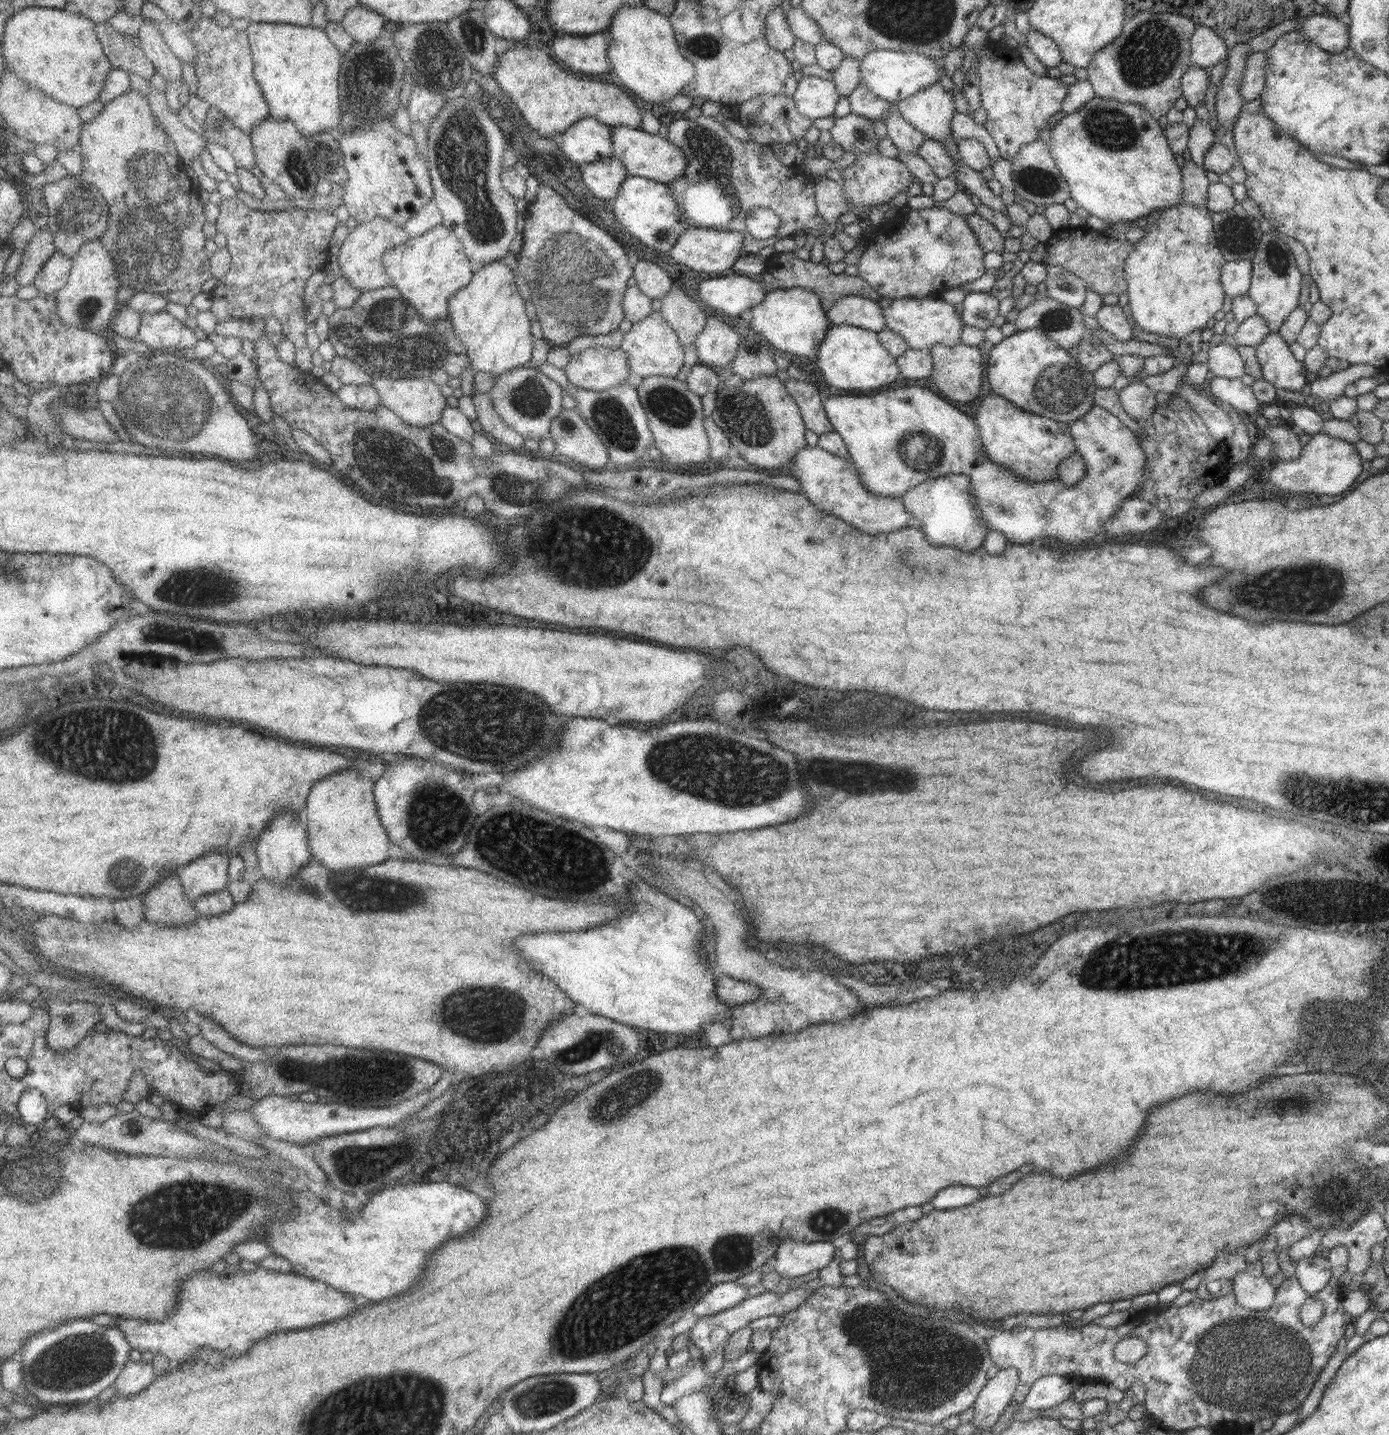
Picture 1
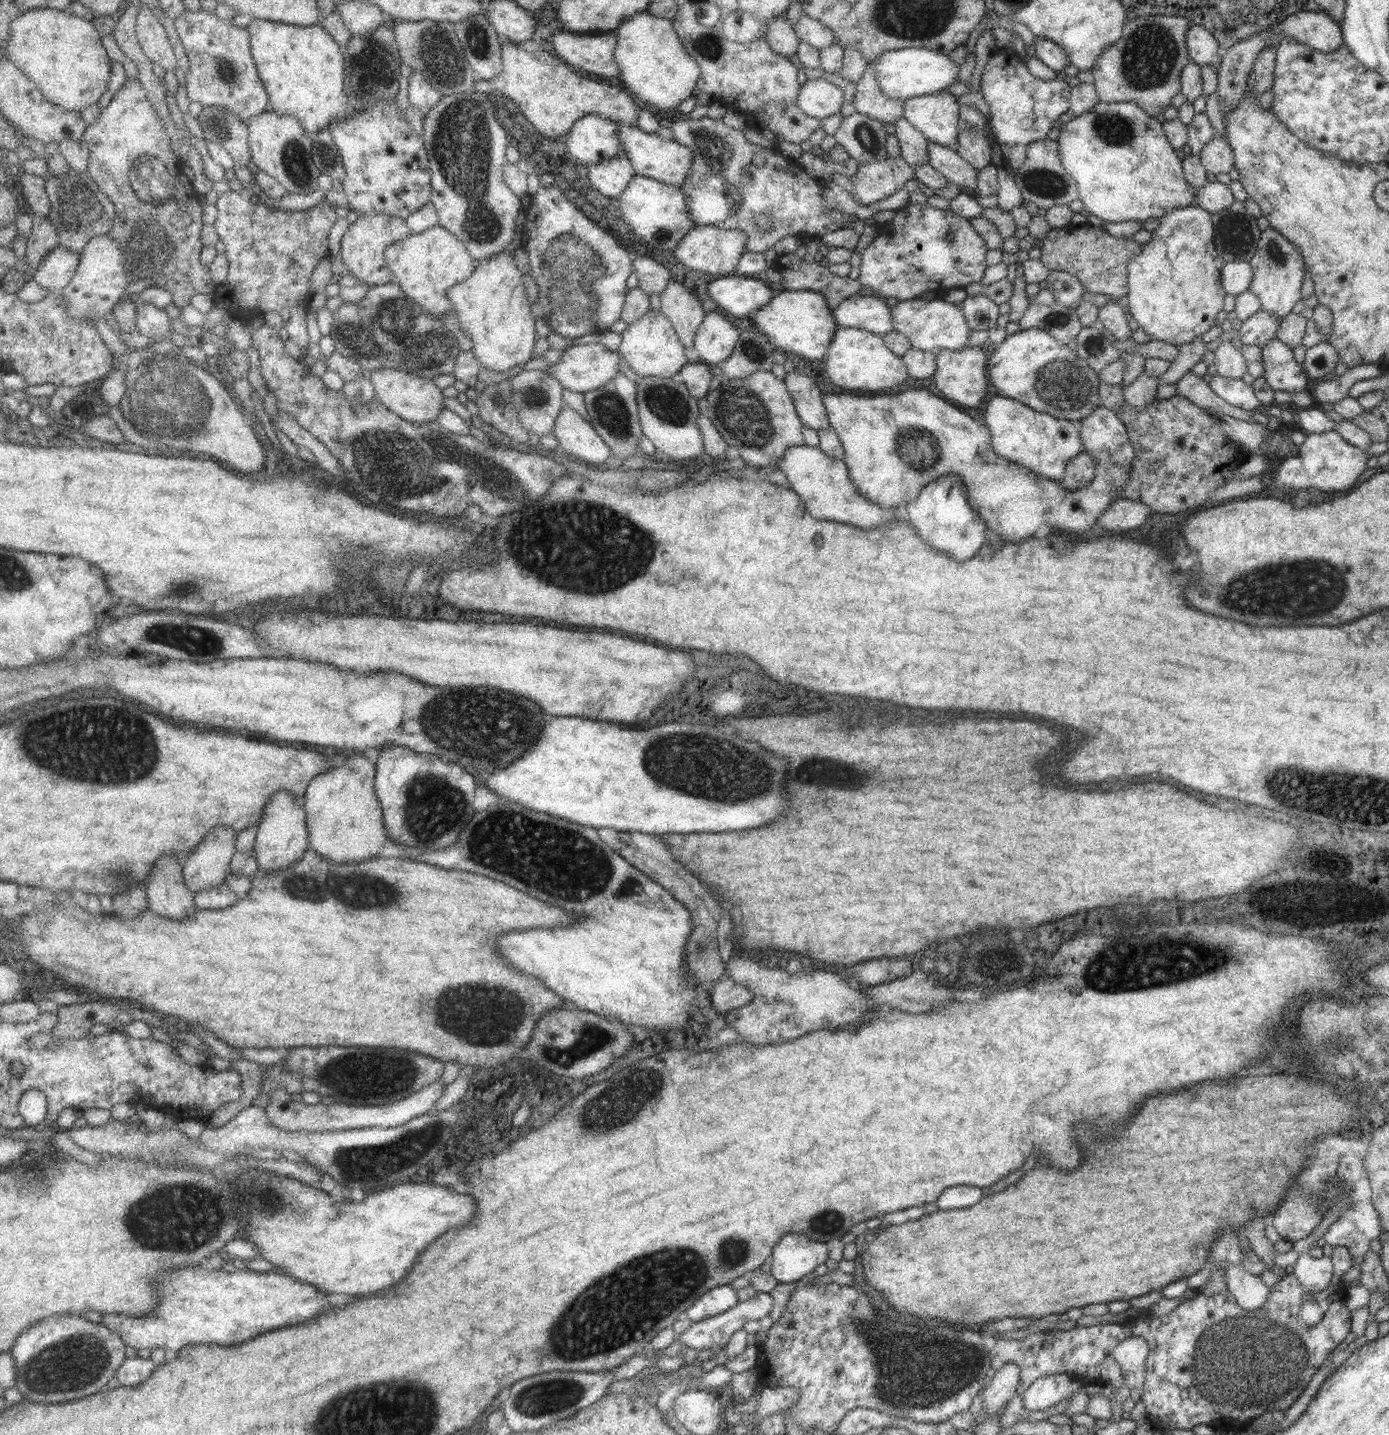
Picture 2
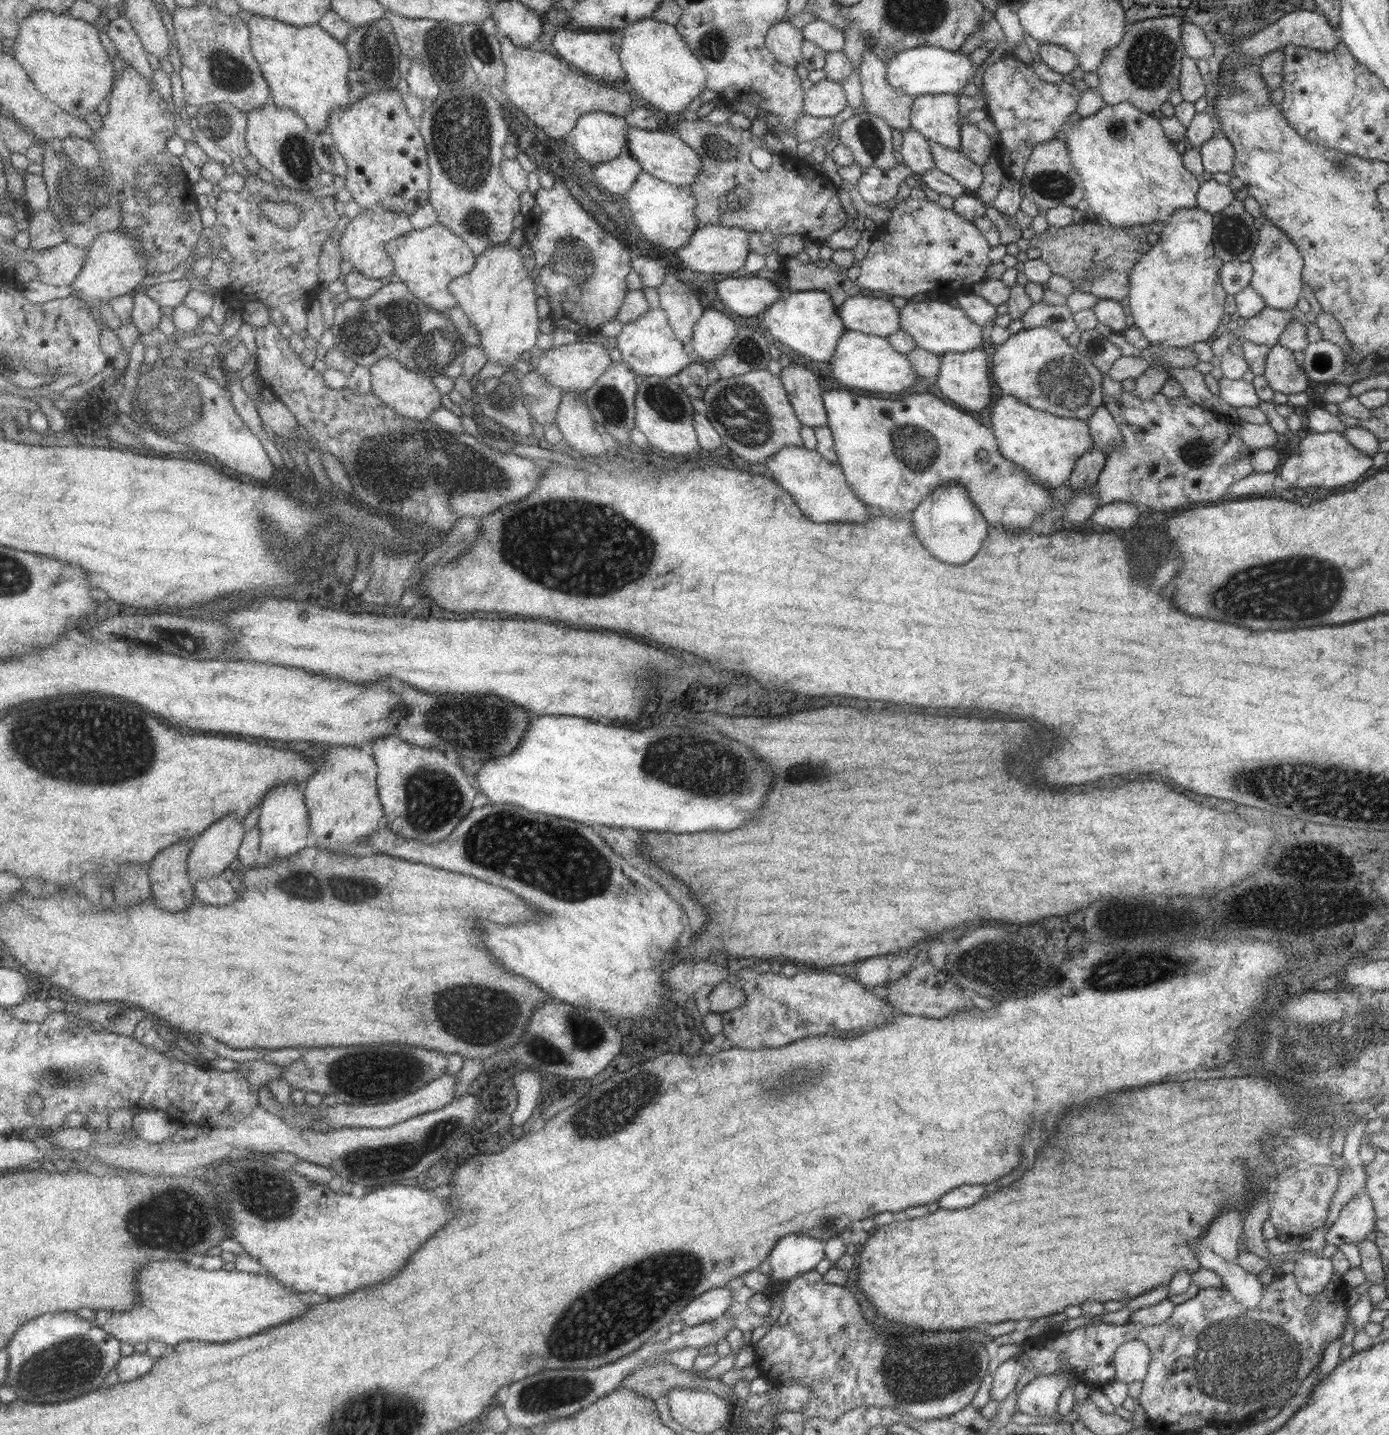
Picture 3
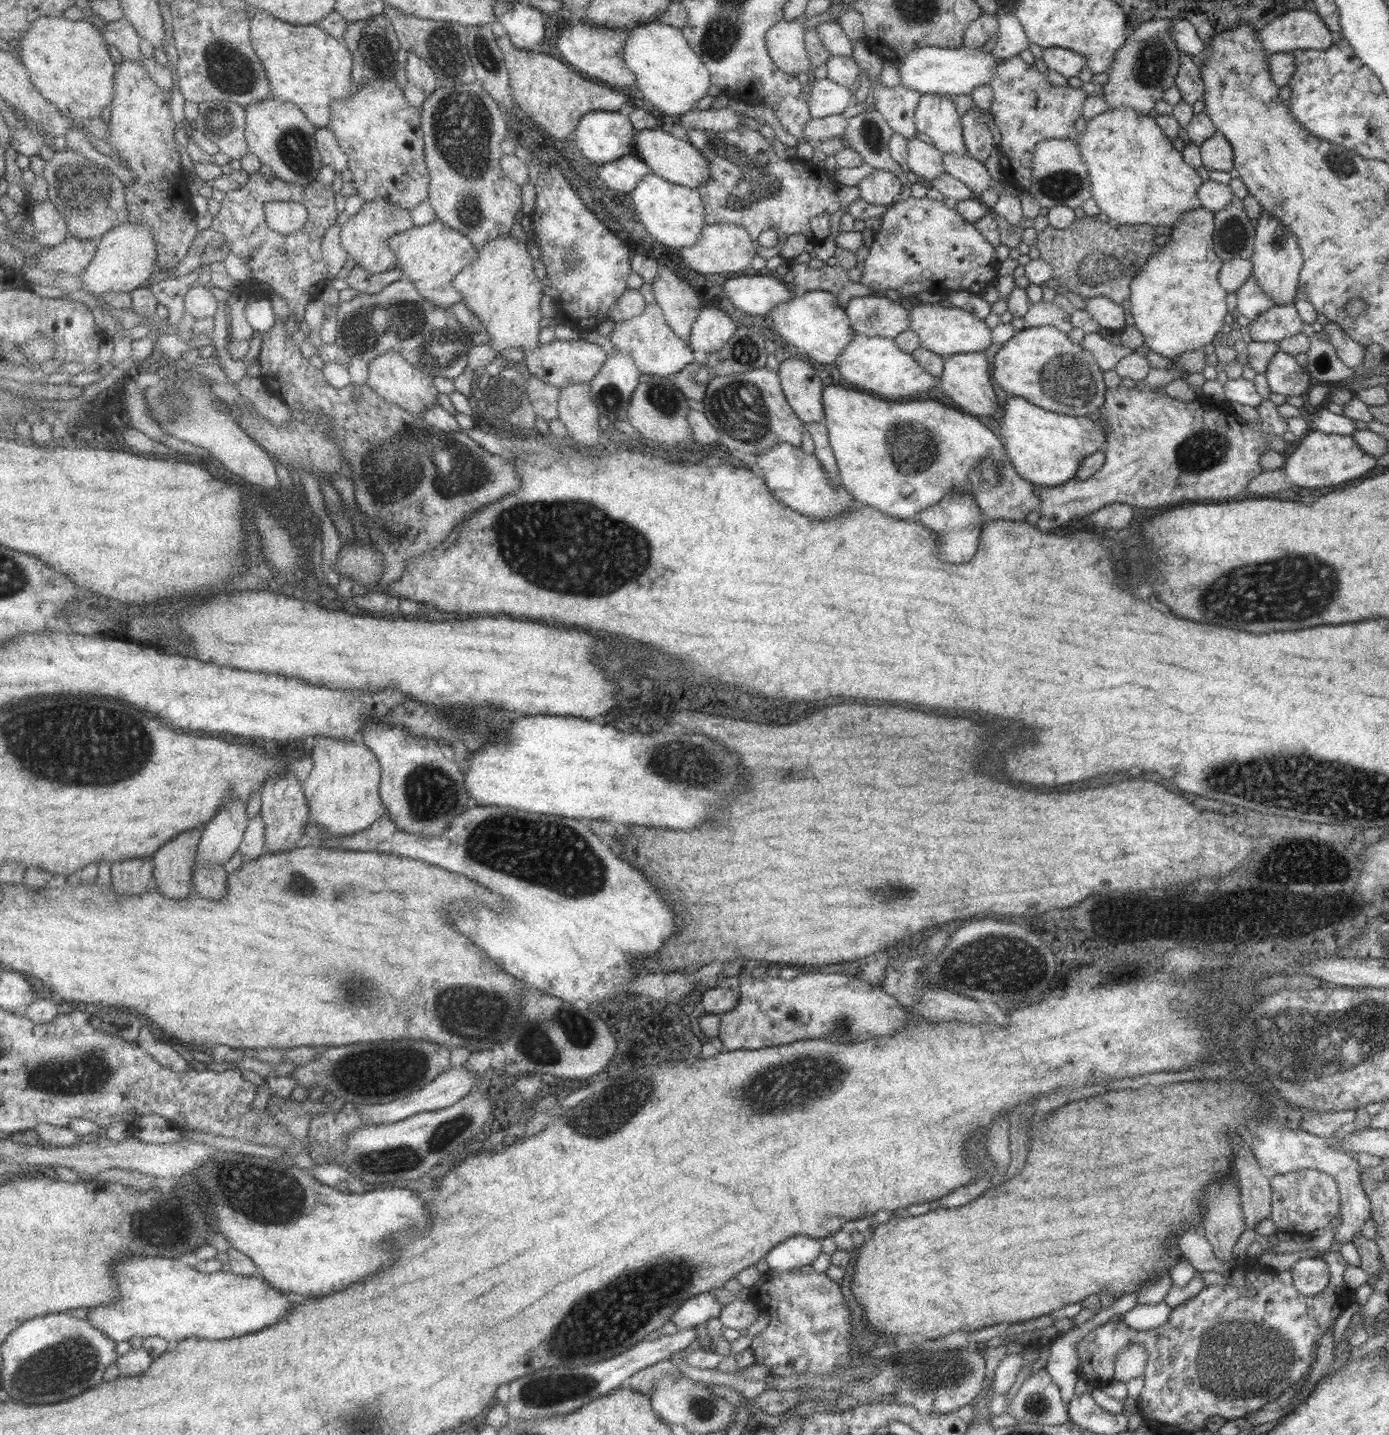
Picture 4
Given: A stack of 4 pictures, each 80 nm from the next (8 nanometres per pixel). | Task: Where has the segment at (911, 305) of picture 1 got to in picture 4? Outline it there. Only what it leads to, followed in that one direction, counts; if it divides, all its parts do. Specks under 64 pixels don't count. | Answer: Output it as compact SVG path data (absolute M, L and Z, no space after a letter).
M915 302L908 313L908 329L918 336L920 346L944 358L957 353L979 353L991 344L992 330L987 323L962 308Z

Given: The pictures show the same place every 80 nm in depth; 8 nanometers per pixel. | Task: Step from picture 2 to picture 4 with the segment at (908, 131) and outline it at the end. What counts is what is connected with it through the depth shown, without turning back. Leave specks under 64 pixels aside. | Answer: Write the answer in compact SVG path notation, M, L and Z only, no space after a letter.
M915 136L906 142L906 147L904 169L913 172L919 180L927 183L945 172L942 155L931 144L925 144Z

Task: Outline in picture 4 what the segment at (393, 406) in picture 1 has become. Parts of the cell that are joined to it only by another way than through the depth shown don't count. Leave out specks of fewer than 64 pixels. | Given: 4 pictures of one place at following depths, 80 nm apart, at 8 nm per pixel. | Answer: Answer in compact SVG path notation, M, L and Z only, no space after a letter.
M389 350L377 355L369 365L368 385L376 390L383 398L396 402L405 410L422 416L425 409L437 404L439 389L435 386L434 377L424 370L417 368L410 360L407 360L401 352Z

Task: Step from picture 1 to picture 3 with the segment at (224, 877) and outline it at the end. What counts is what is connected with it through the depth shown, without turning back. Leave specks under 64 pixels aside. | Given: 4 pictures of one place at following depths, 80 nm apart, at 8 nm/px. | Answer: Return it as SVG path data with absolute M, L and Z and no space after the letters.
M235 813L225 815L200 834L189 857L188 870L193 884L225 872L238 858L245 835L245 824Z

